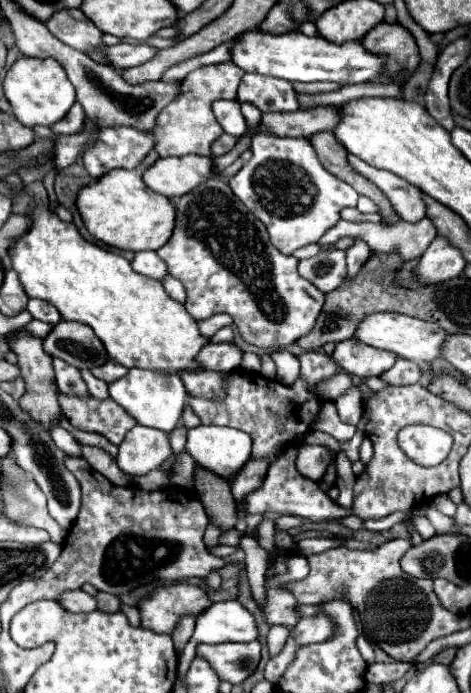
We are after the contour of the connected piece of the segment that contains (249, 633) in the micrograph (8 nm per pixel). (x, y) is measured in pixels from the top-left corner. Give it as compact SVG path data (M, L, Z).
M216 602L212 608L196 618L196 630L182 652L180 672L194 660L194 650L200 642L220 644L220 642L252 642L258 638L258 626L254 616L238 602Z

